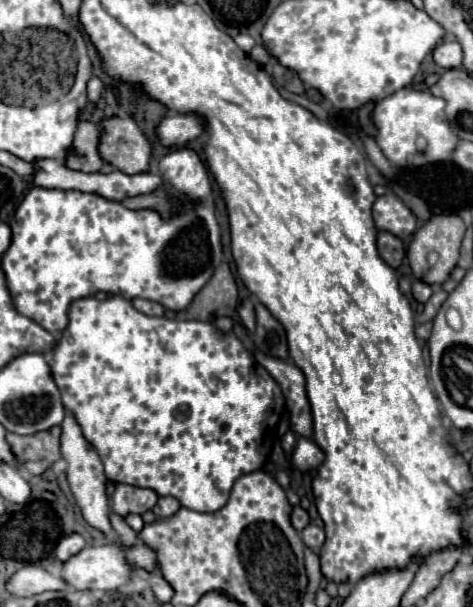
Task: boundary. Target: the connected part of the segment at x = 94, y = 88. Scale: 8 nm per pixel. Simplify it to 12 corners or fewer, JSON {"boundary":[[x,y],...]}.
{"boundary":[[98,76],[88,80],[88,100],[92,104],[100,100],[104,90]]}

